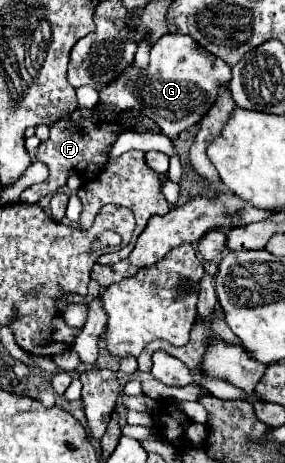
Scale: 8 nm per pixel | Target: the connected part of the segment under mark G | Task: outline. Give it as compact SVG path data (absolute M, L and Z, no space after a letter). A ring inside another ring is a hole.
M165 34L151 48L149 70L143 76L135 68L129 68L125 74L101 90L99 108L123 112L127 108L141 108L151 120L155 120L161 132L169 138L201 122L209 108L217 102L219 90L231 80L231 68L217 56L203 50L193 38L183 34Z

